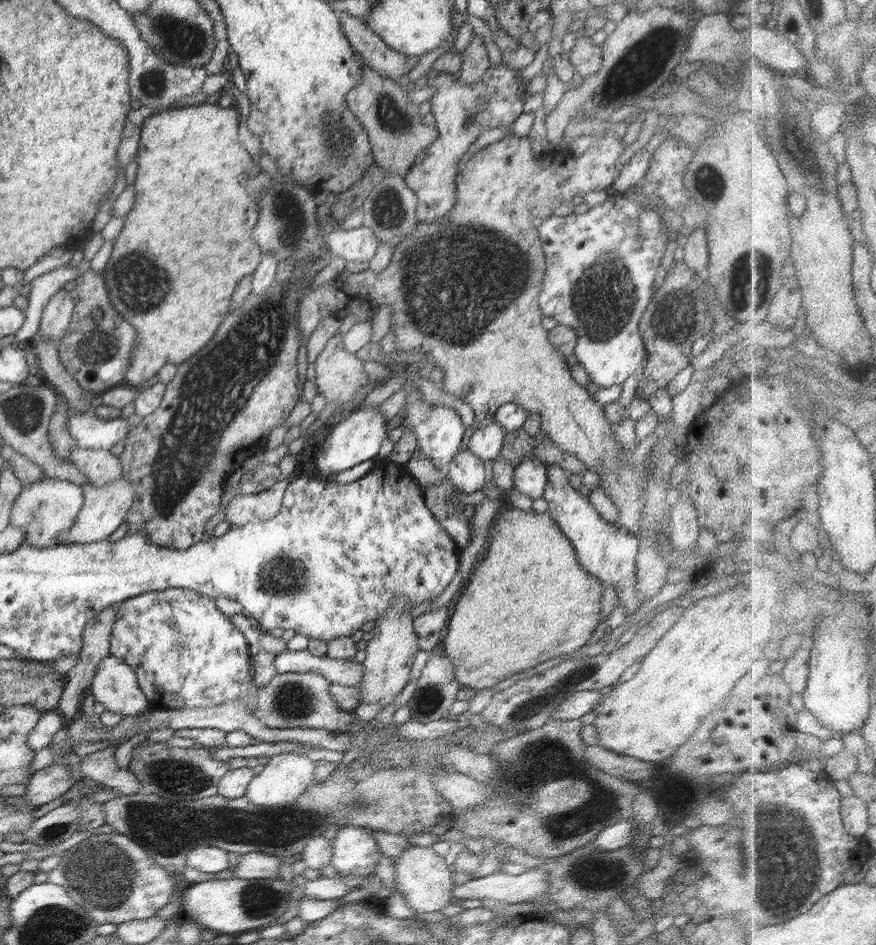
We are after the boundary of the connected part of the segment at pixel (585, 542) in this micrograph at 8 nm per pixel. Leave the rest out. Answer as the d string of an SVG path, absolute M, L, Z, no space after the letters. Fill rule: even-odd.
M556 464L548 465L548 480L543 497L548 501L548 512L566 538L572 542L576 557L584 570L598 578L606 587L614 588L625 605L625 612L631 616L641 606L637 596L636 558L638 538L624 526L604 520L589 498L584 496L569 482L569 473Z

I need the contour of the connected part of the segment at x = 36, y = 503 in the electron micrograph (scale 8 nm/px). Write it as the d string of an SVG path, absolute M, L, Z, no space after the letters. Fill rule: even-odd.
M38 479L22 484L20 494L10 510L8 525L16 526L24 534L24 545L50 548L59 545L59 537L68 535L76 522L76 516L84 504L82 485L68 483L60 479Z

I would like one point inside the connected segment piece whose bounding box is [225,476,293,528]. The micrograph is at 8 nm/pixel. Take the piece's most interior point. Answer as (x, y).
(242, 509)

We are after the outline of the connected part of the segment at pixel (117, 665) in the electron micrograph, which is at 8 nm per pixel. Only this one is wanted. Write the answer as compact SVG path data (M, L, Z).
M106 656L100 661L89 687L95 701L101 702L105 706L105 710L110 710L114 714L122 714L124 717L134 716L153 708L148 697L142 693L132 667L116 656Z

